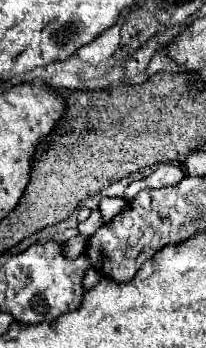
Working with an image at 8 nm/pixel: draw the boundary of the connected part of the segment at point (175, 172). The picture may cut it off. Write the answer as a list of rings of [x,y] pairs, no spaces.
[[[170,163],[161,164],[148,176],[148,178],[142,178],[138,182],[132,182],[126,186],[122,198],[124,200],[130,200],[134,198],[140,190],[144,188],[162,188],[162,186],[172,186],[185,176],[185,172],[181,167],[174,166]]]

